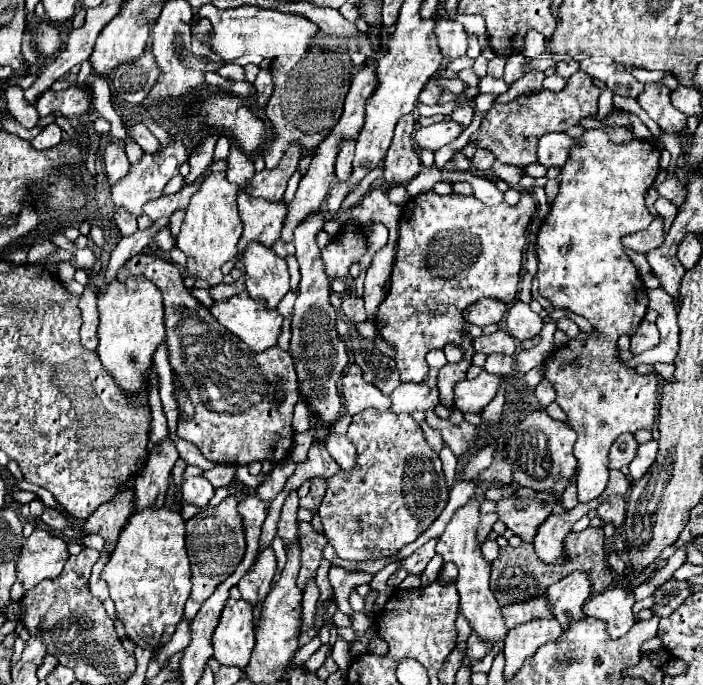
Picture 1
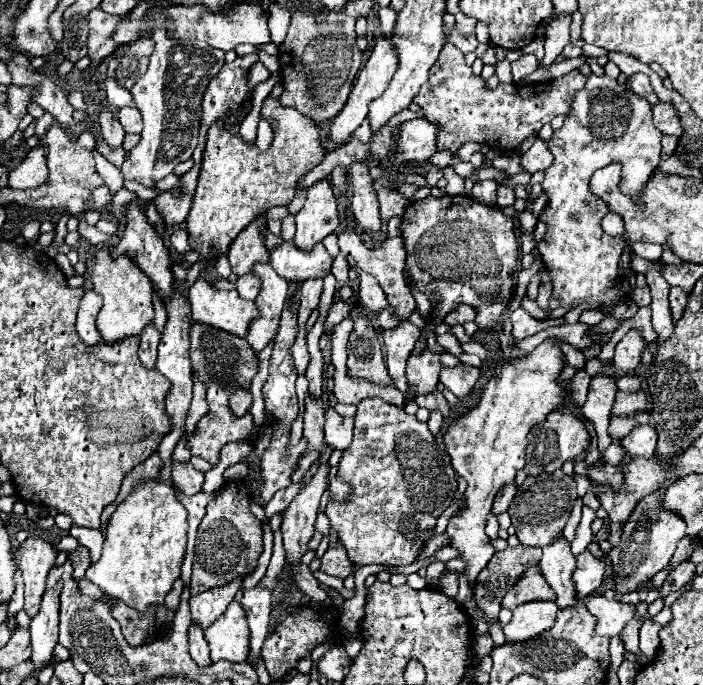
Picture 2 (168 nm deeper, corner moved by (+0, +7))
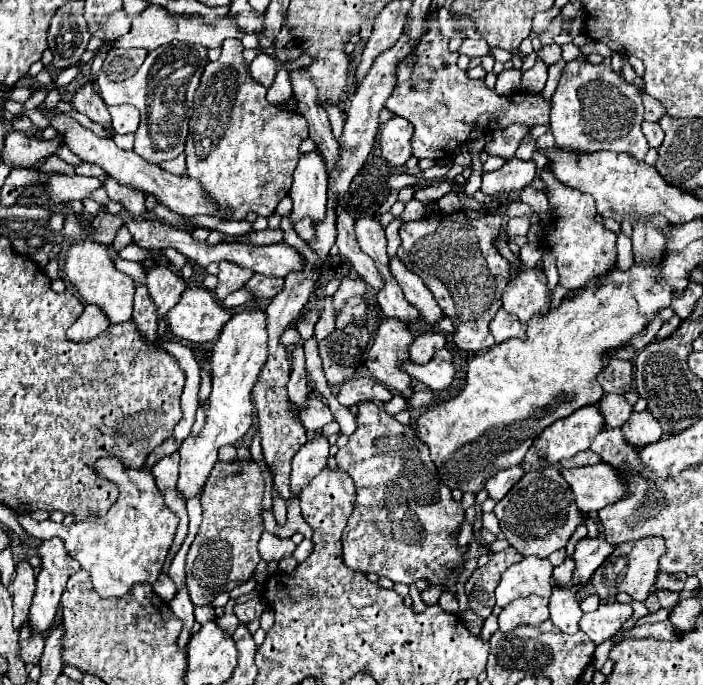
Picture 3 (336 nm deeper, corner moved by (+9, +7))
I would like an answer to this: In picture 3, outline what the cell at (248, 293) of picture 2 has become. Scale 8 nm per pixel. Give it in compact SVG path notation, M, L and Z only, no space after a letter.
M253 274L253 278L245 284L245 290L255 298L255 300L269 300L283 288L283 278L267 278Z

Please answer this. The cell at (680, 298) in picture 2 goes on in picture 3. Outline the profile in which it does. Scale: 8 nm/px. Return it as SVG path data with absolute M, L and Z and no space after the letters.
M675 314L671 320L667 320L667 322L663 322L663 326L659 328L659 332L657 332L657 340L663 340L663 338L667 338L671 332L675 332L675 328L679 326L679 316Z

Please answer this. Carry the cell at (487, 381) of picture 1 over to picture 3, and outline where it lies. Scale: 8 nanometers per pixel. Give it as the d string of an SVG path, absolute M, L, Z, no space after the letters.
M431 360L425 366L415 366L407 362L405 372L409 372L413 378L427 384L431 390L445 390L451 386L455 378L455 366L445 360Z

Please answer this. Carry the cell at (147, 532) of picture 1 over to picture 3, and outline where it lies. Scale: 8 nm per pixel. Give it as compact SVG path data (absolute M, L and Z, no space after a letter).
M99 458L97 472L117 484L117 502L103 518L89 518L71 526L59 524L59 538L65 540L67 552L81 568L89 572L99 596L125 596L135 584L155 584L173 544L179 518L165 506L151 472L125 468L117 458Z

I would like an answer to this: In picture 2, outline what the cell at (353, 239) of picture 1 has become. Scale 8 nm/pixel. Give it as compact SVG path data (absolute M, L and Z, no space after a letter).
M282 242L270 250L270 264L278 276L304 282L308 278L324 278L330 272L332 256L326 252L324 244L316 244L310 252L304 252L292 246L292 242Z

